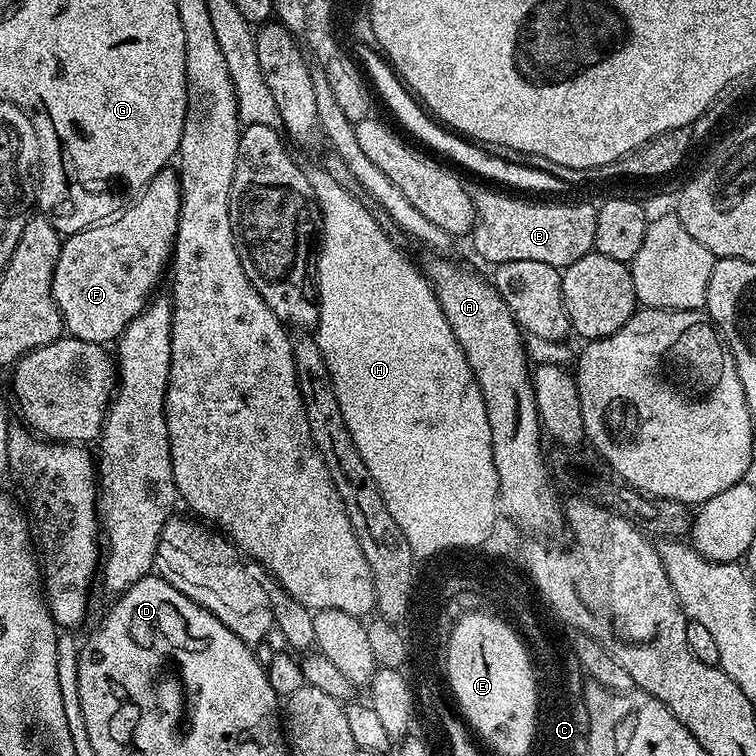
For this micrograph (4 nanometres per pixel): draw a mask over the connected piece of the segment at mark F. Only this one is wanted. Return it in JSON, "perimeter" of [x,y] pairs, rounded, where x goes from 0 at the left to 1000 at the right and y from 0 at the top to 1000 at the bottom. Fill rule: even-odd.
{"perimeter":[[[218,225],[208,230],[157,286],[101,307],[81,321],[69,369],[69,388],[77,399],[89,443],[102,444],[108,452],[139,458],[157,450],[167,431],[194,405],[208,385],[206,374],[210,373],[212,364],[216,360],[218,362],[220,351],[228,341],[228,331],[233,327],[237,288],[238,239],[231,226]]]}

